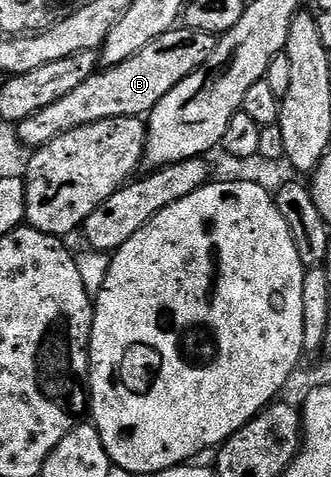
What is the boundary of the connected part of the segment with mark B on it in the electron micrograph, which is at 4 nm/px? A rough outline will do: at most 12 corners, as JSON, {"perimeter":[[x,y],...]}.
{"perimeter":[[176,26],[17,126],[29,149],[63,132],[146,117],[213,54]]}

